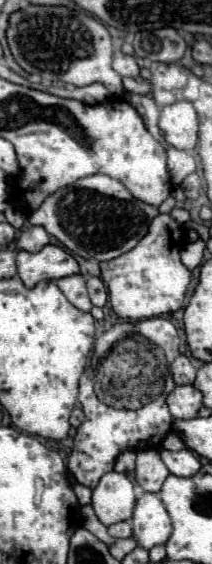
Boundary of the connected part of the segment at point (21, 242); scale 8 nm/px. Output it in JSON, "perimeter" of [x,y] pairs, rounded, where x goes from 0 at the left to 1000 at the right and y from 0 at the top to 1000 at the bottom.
{"perimeter":[[[137,399],[137,402],[108,402],[80,427],[80,445],[193,445],[212,434],[231,434],[231,413],[184,402],[184,399]]]}

